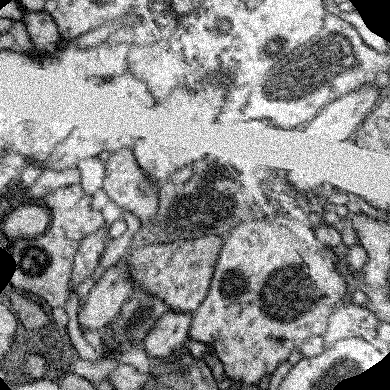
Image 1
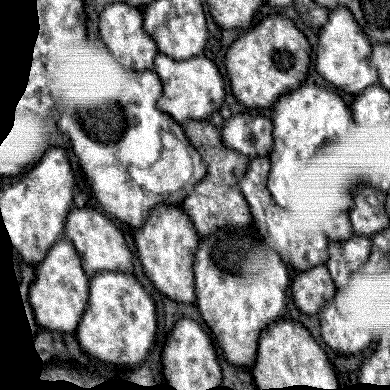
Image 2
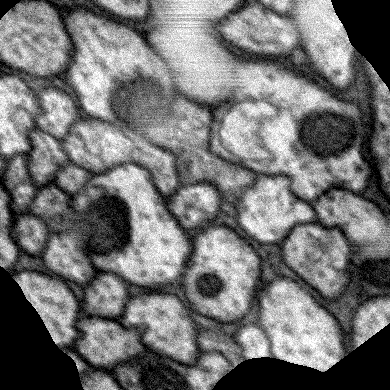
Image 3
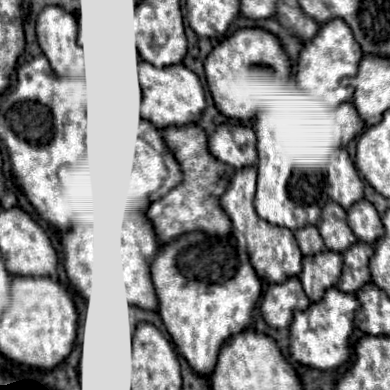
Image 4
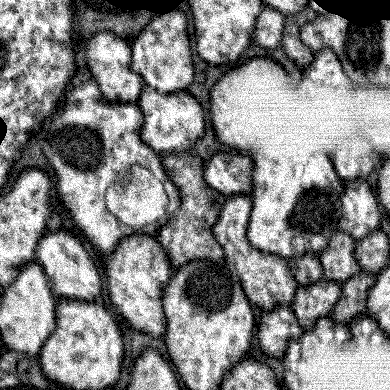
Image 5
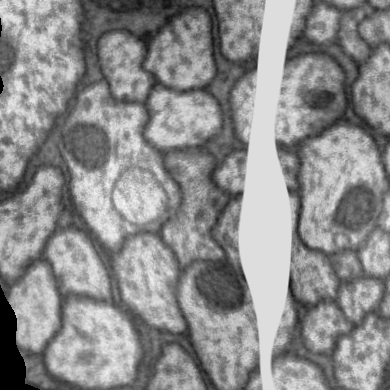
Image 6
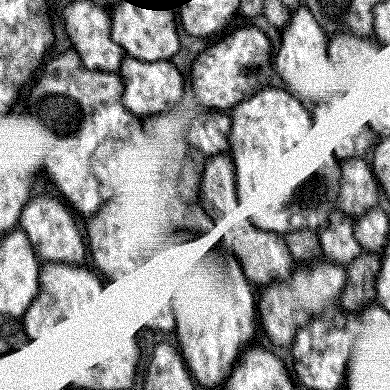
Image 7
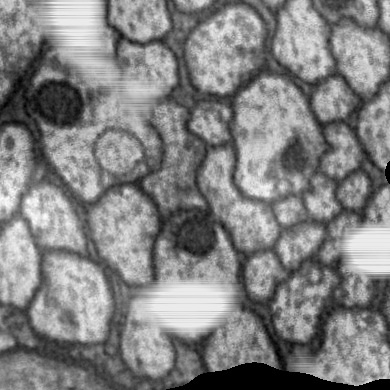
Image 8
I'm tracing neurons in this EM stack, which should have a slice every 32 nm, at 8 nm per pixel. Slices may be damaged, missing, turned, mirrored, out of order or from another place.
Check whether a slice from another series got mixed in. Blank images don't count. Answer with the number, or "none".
1

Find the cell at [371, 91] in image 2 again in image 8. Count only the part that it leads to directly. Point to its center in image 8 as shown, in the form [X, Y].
[332, 101]

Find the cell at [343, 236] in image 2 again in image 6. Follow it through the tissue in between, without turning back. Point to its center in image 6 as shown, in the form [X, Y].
[347, 265]

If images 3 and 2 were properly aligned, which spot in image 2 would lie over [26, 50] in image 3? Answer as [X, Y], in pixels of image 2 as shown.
[301, 356]

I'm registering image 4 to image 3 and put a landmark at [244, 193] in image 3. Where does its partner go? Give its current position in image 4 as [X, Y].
[185, 126]

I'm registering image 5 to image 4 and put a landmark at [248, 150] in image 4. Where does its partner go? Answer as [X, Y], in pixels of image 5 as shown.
[242, 180]

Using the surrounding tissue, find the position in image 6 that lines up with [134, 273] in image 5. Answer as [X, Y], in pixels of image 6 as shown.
[143, 273]

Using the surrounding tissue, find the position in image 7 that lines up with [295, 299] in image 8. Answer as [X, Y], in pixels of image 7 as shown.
[319, 344]

